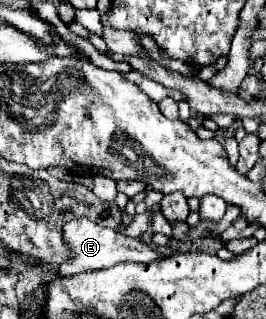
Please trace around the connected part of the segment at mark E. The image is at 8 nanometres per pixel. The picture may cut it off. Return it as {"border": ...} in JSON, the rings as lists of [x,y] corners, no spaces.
{"border":[[[80,217],[80,219],[72,219],[68,223],[64,223],[62,227],[62,239],[70,251],[70,259],[66,263],[59,266],[59,273],[62,275],[78,275],[90,269],[108,269],[114,267],[116,263],[150,263],[156,259],[162,259],[148,243],[140,241],[140,239],[132,239],[126,237],[114,229],[108,227],[100,227],[100,225],[92,225],[90,219]]]}

